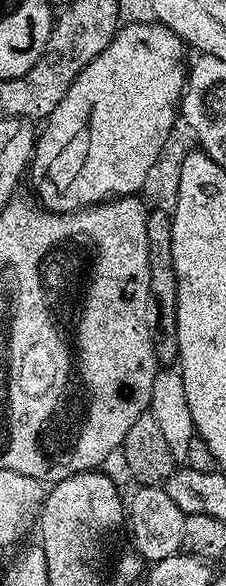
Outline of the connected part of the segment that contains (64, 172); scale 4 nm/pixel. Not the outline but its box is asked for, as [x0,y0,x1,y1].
[31,21,187,214]

